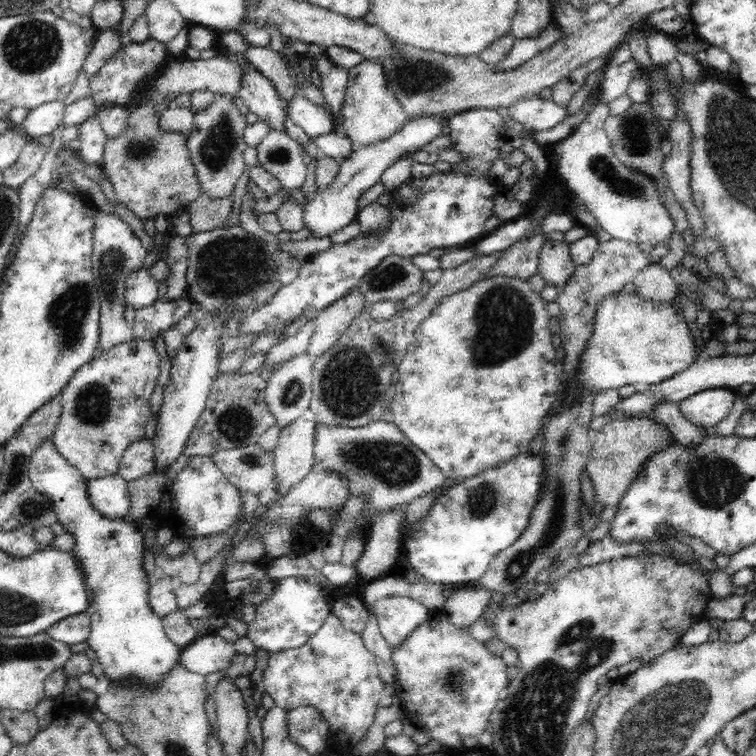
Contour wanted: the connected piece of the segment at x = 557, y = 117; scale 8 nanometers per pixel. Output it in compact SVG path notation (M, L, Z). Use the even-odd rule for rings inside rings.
M538 94L520 98L508 109L512 120L520 122L526 131L532 133L550 130L569 115L566 107L556 105L552 98L542 99Z

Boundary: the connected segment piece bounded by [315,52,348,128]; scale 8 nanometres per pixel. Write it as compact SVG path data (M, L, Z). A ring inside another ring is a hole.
M325 52L316 57L315 69L321 76L321 91L323 92L327 108L331 109L333 116L338 117L338 128L341 128L339 110L346 92L348 71L340 68L328 60Z

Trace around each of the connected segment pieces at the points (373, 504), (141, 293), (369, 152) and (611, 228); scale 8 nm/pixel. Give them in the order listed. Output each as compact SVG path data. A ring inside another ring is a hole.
M369 422L358 428L330 426L316 423L314 437L314 462L317 469L337 472L347 480L348 496L365 494L368 508L363 515L366 523L355 529L345 539L341 563L354 567L364 552L369 532L369 519L374 514L406 507L416 498L444 484L444 473L433 465L430 457L417 449L392 422Z
M144 267L132 272L125 282L125 300L135 311L149 308L160 297L158 282Z
M418 116L410 118L402 130L392 134L386 140L362 146L358 150L353 150L350 156L340 163L340 168L334 182L326 190L317 190L313 201L303 205L304 207L304 225L310 229L312 235L309 238L328 237L330 234L341 230L344 226L352 223L360 211L356 203L365 190L374 186L381 180L381 176L391 164L398 159L405 158L407 152L415 148L423 147L428 144L435 136L442 133L443 118L435 116Z
M598 103L571 135L542 149L563 184L582 200L604 231L612 239L640 246L645 255L659 242L669 240L674 233L674 221L658 197L656 180L649 174L626 166L612 152L603 127L609 112L608 104Z

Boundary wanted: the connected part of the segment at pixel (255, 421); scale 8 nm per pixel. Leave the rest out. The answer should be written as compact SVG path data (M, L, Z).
M242 372L217 374L211 384L204 412L198 418L184 446L186 457L211 455L219 450L232 450L236 447L257 444L270 426L276 424L266 403L265 390L267 381L260 372L244 374Z

